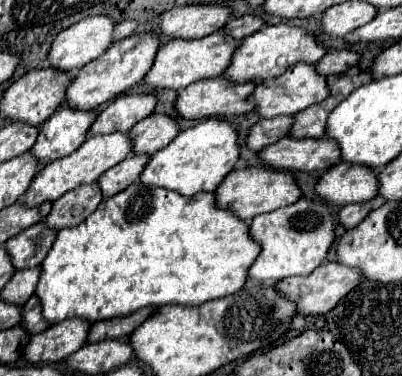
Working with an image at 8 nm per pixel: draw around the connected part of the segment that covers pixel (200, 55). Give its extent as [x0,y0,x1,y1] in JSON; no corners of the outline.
[142,32,238,90]

